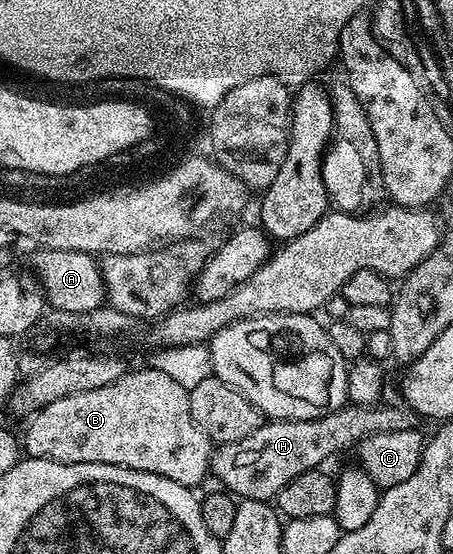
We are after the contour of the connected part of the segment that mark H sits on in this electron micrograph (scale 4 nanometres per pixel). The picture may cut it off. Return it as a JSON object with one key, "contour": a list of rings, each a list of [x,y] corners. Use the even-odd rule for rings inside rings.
{"contour":[[[379,403],[373,407],[369,405],[342,406],[337,413],[329,413],[311,421],[275,421],[267,420],[259,429],[252,431],[252,435],[244,435],[244,439],[236,439],[236,443],[218,445],[210,454],[210,473],[219,481],[223,490],[229,491],[235,498],[247,501],[270,501],[277,498],[284,483],[292,483],[296,475],[304,475],[304,471],[312,471],[325,466],[329,457],[337,455],[341,449],[353,450],[359,441],[372,435],[380,435],[386,431],[404,431],[411,428],[412,413],[409,408],[398,405]]]}

